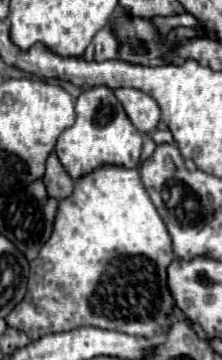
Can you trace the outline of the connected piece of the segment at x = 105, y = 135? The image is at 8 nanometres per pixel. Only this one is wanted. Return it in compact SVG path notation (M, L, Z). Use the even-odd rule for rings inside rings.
M109 87L85 89L75 103L75 113L75 125L59 135L55 147L61 165L67 169L73 181L79 181L87 173L107 165L119 165L127 169L139 167L143 135L133 127L133 123L129 121L127 113L123 111L121 103L115 99Z

